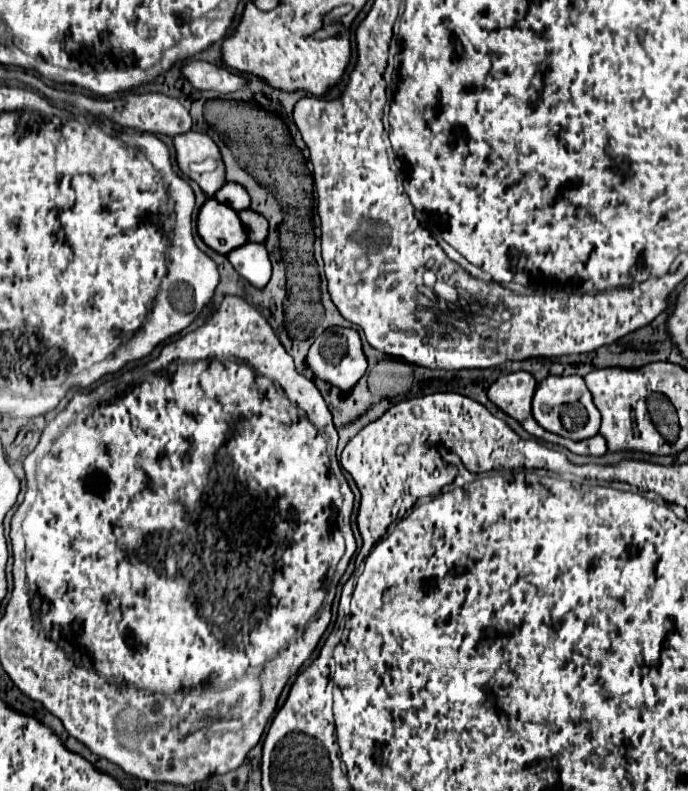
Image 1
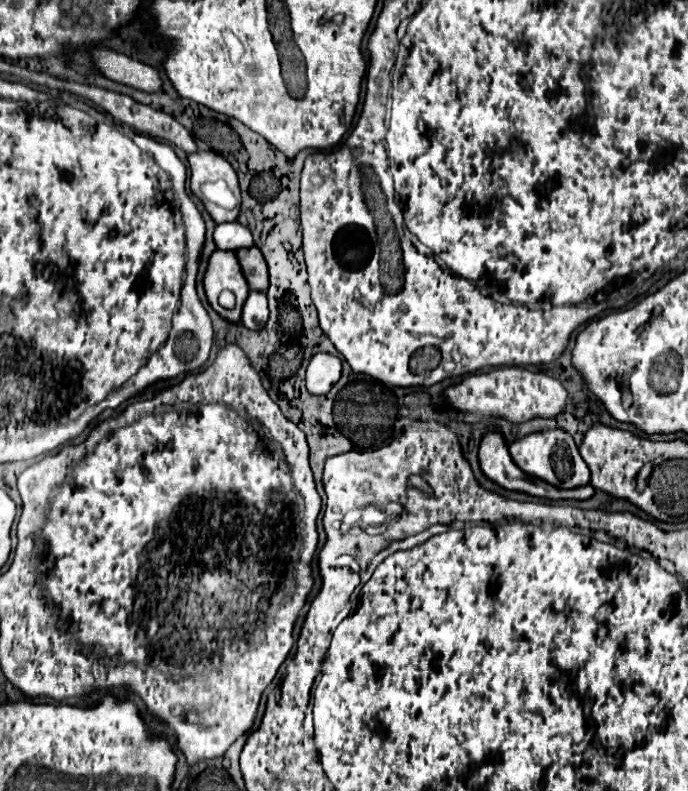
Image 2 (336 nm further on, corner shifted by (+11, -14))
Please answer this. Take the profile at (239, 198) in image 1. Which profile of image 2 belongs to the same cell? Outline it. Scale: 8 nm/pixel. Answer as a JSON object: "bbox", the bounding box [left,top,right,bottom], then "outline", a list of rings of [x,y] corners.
{"bbox":[214,223,254,251],"outline":[[[240,223],[216,225],[214,243],[222,251],[238,251],[238,249],[244,249],[244,247],[254,247],[252,233]]]}

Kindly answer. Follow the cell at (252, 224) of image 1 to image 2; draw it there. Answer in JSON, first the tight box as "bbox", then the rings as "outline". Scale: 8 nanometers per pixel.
{"bbox":[236,247,268,291],"outline":[[[250,247],[248,251],[236,251],[236,257],[240,261],[242,273],[250,285],[252,291],[266,291],[268,289],[268,265],[264,263],[264,257],[256,247]]]}

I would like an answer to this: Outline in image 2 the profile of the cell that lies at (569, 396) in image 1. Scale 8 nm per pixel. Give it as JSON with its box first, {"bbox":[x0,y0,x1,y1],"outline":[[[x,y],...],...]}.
{"bbox":[510,431,590,489],"outline":[[[564,431],[532,433],[510,445],[510,457],[526,475],[542,479],[548,485],[554,485],[560,489],[576,489],[576,487],[588,485],[588,481],[590,481],[588,465],[580,457],[574,439]]]}

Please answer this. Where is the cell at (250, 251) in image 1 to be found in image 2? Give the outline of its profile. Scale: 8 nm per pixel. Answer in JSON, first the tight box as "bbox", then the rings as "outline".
{"bbox":[242,291,268,331],"outline":[[[250,291],[244,307],[242,307],[242,325],[250,331],[258,331],[268,321],[268,301],[266,295],[260,295],[258,291]]]}

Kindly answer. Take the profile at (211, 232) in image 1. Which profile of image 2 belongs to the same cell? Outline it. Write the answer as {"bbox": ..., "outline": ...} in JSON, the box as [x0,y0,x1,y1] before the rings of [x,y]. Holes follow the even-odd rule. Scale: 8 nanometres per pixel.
{"bbox":[204,251,250,323],"outline":[[[214,251],[212,253],[206,275],[204,275],[204,289],[206,289],[208,303],[222,319],[226,319],[228,323],[240,323],[242,305],[250,293],[250,287],[242,275],[240,263],[232,251]],[[226,289],[236,295],[236,309],[232,309],[232,311],[220,307],[220,303],[218,303],[220,293]]]}

